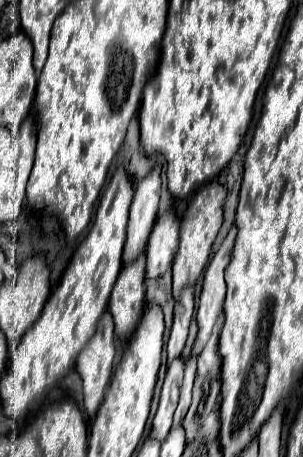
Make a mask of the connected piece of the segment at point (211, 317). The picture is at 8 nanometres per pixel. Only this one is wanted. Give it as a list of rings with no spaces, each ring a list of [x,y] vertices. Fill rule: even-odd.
[[[233,226],[227,234],[227,238],[223,240],[221,248],[215,252],[213,260],[209,262],[207,270],[205,270],[205,278],[203,278],[203,292],[199,298],[199,308],[197,308],[197,338],[193,344],[193,354],[199,356],[203,346],[207,344],[207,338],[211,336],[211,330],[219,318],[219,314],[223,312],[223,302],[225,302],[225,268],[231,260],[231,250],[235,244],[235,234],[237,228]]]

